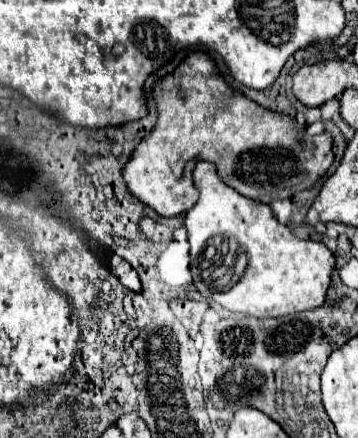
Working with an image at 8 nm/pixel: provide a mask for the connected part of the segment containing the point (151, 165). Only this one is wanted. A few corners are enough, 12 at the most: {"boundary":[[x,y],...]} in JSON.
{"boundary":[[205,51],[155,85],[157,125],[123,169],[163,217],[197,161],[271,203],[335,159],[327,131],[227,85]]}

